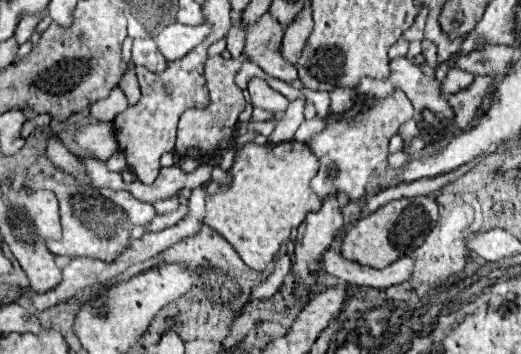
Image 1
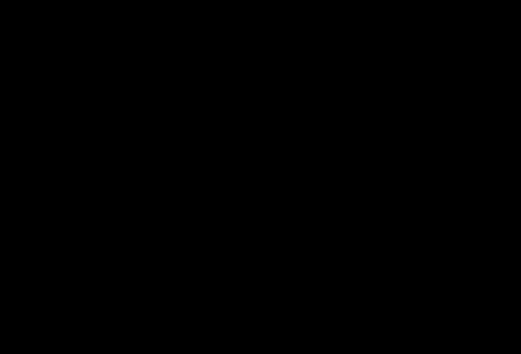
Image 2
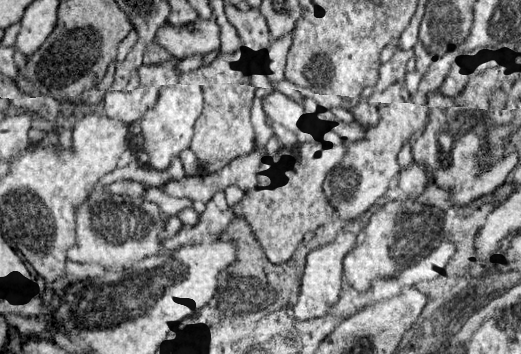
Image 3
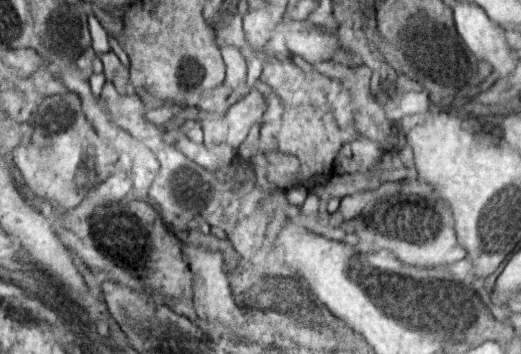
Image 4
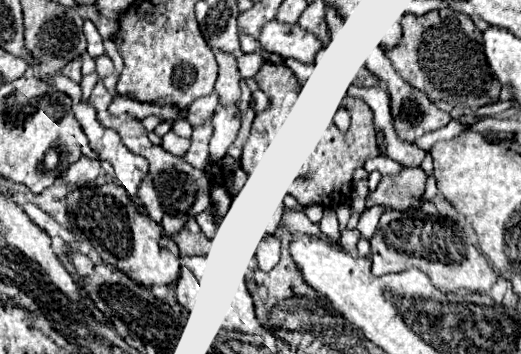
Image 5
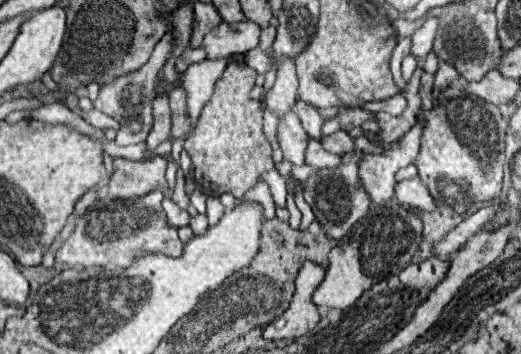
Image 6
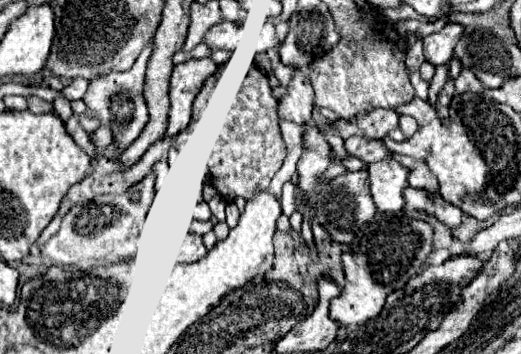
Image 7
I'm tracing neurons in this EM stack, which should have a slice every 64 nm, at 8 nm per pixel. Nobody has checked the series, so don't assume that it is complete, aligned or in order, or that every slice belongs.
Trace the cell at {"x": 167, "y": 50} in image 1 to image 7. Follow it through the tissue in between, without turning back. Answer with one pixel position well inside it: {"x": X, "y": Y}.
{"x": 228, "y": 36}

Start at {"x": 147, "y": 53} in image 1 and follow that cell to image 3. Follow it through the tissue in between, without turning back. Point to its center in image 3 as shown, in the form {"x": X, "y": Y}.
{"x": 154, "y": 54}

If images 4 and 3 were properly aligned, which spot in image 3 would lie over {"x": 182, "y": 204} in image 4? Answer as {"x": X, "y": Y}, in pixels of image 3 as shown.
{"x": 349, "y": 205}

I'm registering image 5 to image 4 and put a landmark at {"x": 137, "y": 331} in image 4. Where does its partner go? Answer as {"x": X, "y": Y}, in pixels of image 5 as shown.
{"x": 119, "y": 316}

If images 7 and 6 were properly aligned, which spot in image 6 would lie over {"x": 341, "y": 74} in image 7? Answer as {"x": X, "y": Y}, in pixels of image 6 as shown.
{"x": 327, "y": 70}

